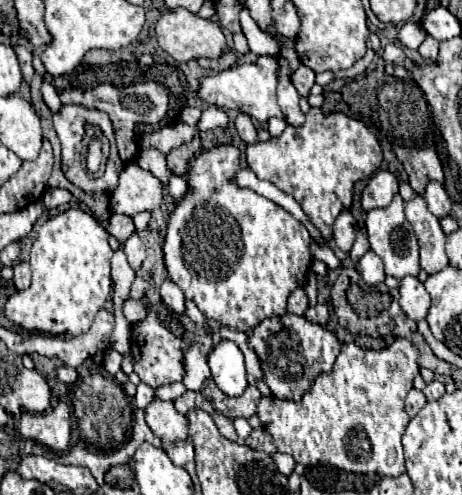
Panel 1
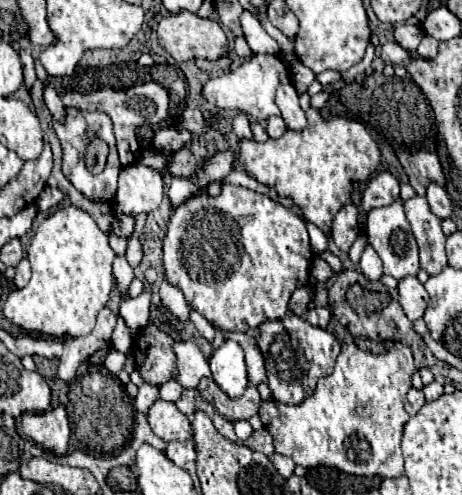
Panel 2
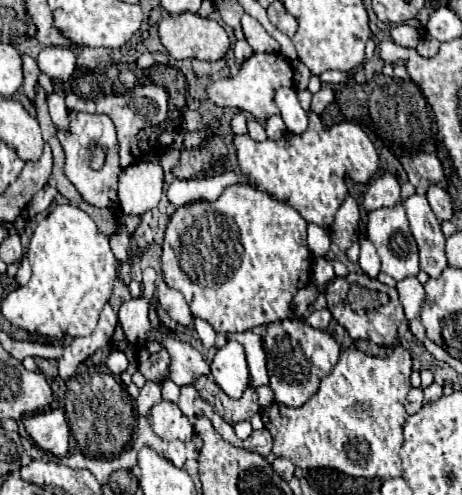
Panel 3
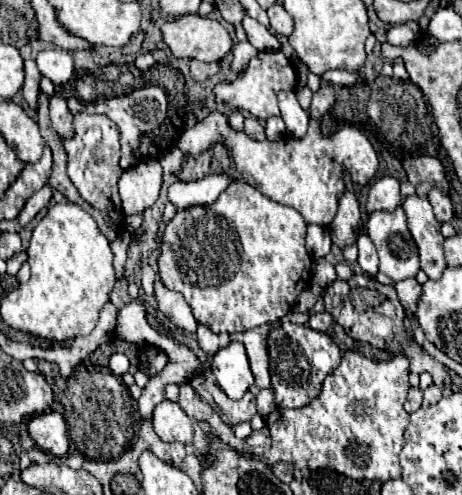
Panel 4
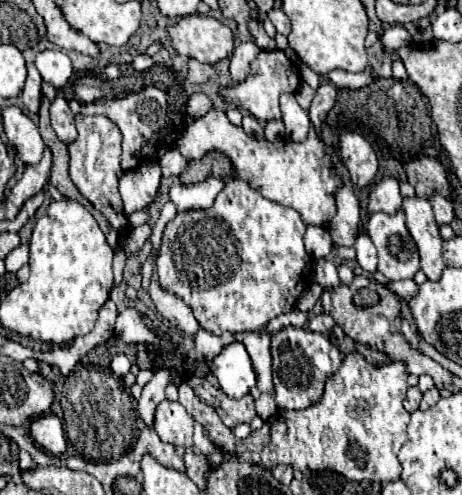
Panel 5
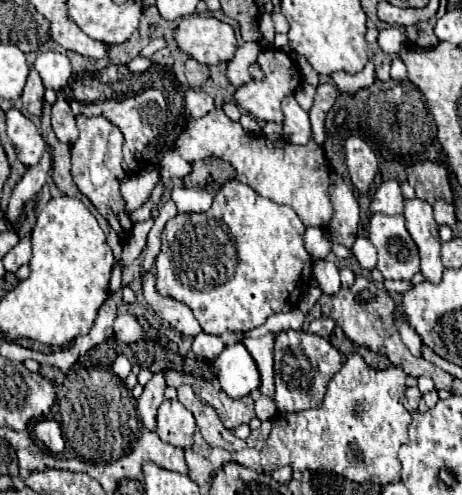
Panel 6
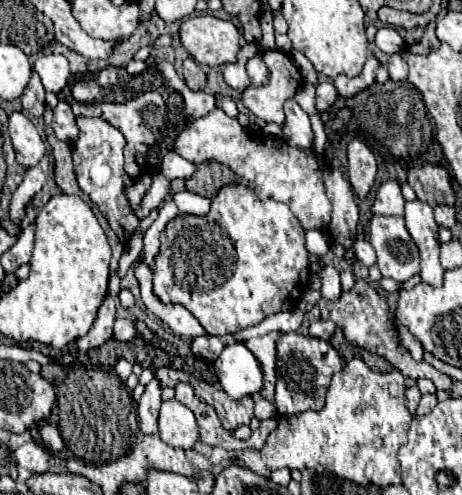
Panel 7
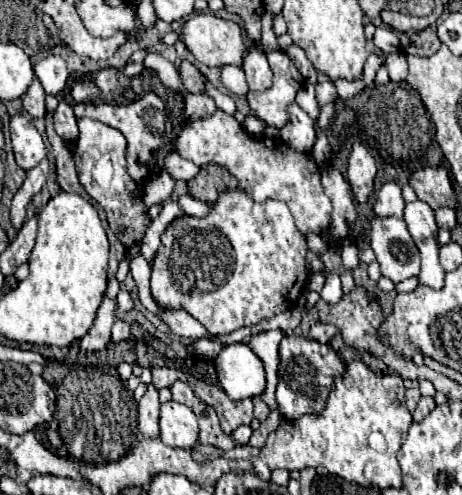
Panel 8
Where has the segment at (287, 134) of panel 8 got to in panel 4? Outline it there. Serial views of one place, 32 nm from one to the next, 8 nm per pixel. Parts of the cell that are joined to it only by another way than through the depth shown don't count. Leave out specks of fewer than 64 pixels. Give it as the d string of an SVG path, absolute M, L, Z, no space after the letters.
M280 92L278 102L280 102L280 112L282 112L282 120L286 124L288 136L292 136L292 138L304 136L304 132L308 130L310 116L306 110L300 108L296 94L294 92Z

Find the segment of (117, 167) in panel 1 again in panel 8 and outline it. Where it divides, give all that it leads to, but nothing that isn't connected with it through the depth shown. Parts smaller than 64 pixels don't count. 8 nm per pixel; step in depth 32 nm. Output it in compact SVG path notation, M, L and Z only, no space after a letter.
M80 118L78 128L80 136L76 140L74 160L80 174L80 182L84 184L86 192L104 208L108 224L118 236L118 240L126 248L130 248L144 238L144 232L150 226L150 218L142 202L142 194L138 192L138 184L126 170L126 140L118 130L90 118Z

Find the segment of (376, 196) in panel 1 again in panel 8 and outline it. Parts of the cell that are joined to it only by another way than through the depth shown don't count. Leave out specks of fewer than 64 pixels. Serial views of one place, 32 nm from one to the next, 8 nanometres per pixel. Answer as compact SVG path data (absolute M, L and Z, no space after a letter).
M386 182L374 202L374 212L376 216L404 216L404 198L402 198L402 188L396 182Z

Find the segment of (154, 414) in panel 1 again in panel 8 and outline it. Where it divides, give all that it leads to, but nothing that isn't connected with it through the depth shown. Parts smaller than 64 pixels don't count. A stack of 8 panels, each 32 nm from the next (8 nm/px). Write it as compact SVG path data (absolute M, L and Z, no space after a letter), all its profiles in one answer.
M166 402L160 410L160 440L166 446L192 450L198 440L198 420L194 412L180 402Z

